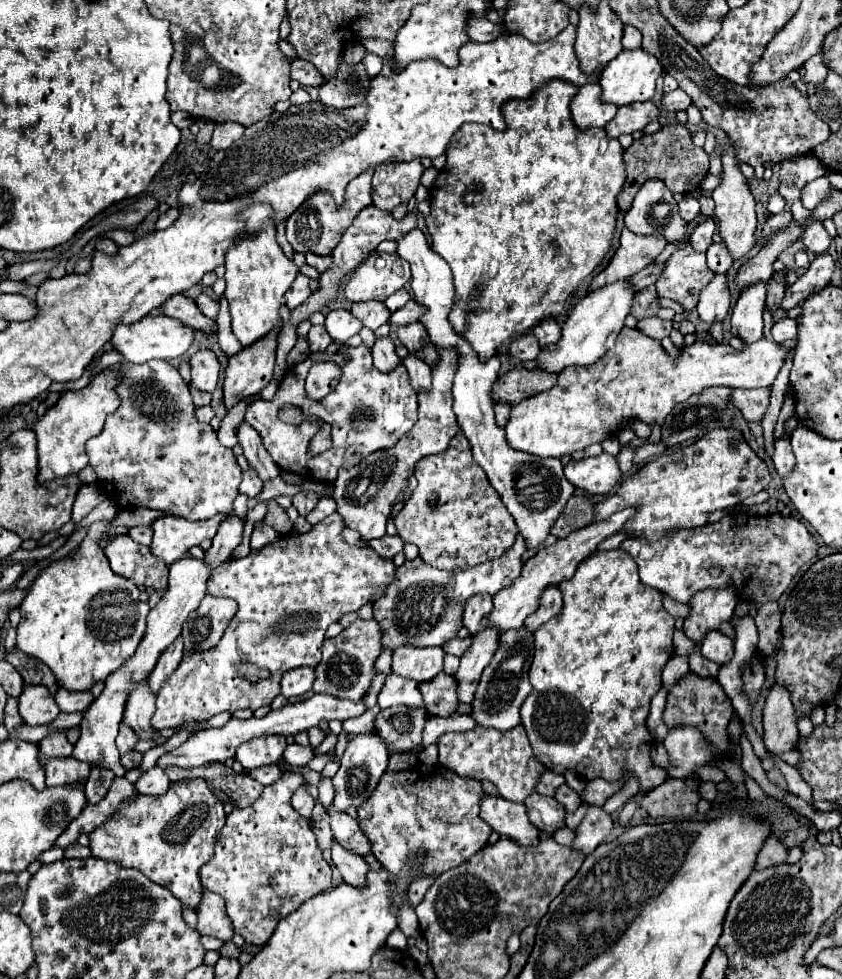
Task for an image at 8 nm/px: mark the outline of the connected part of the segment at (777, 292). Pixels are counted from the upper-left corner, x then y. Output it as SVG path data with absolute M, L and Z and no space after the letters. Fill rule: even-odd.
M775 273L769 281L769 291L767 291L767 309L775 313L781 307L781 299L785 295L785 277Z

